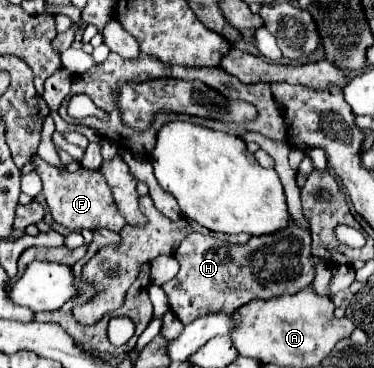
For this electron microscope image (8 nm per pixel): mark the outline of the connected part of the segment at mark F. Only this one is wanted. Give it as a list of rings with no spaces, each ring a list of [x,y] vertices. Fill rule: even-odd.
[[[34,156],[32,162],[38,166],[36,172],[40,174],[42,182],[44,182],[44,190],[42,196],[48,204],[48,210],[54,218],[56,224],[62,224],[68,230],[80,232],[80,230],[96,230],[96,228],[108,228],[114,232],[120,232],[126,226],[124,216],[120,214],[120,210],[116,208],[116,202],[112,198],[110,188],[106,186],[104,176],[100,174],[100,170],[86,170],[86,168],[78,168],[76,172],[68,172],[68,170],[60,170],[52,164],[46,164],[42,158]]]

